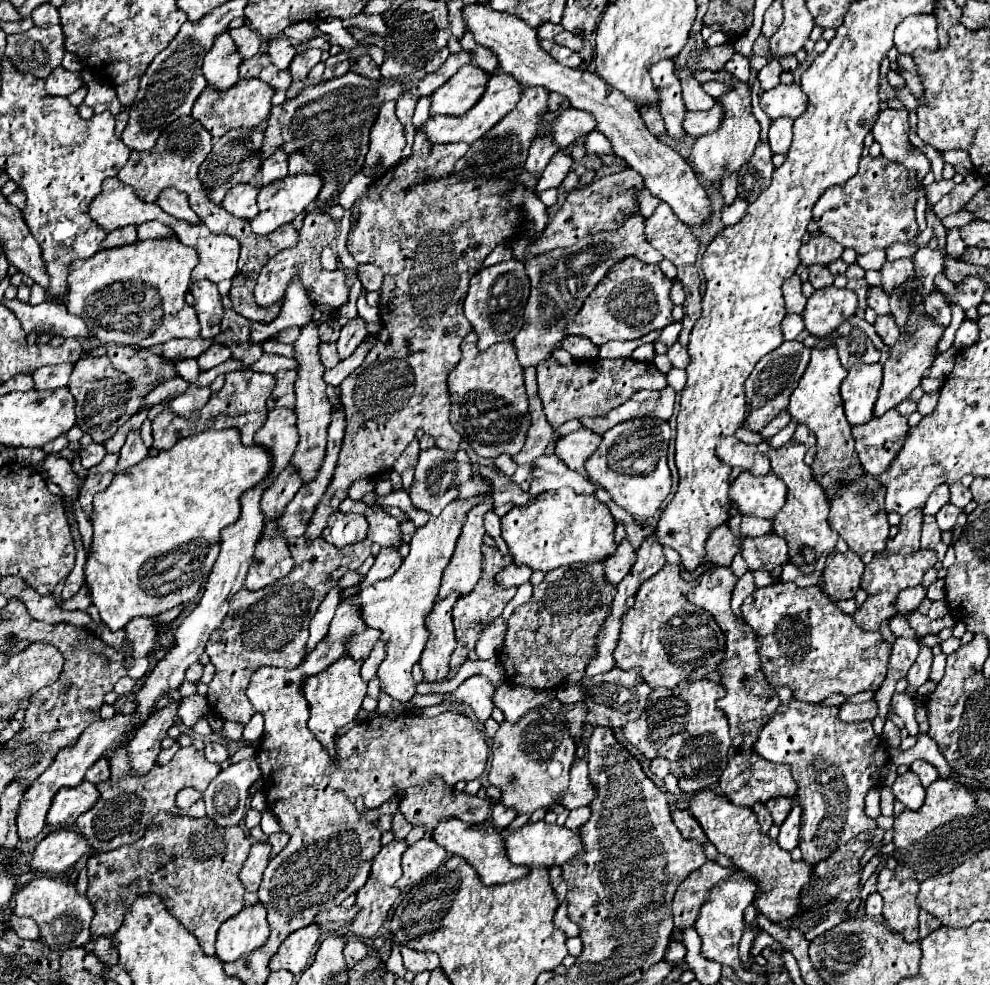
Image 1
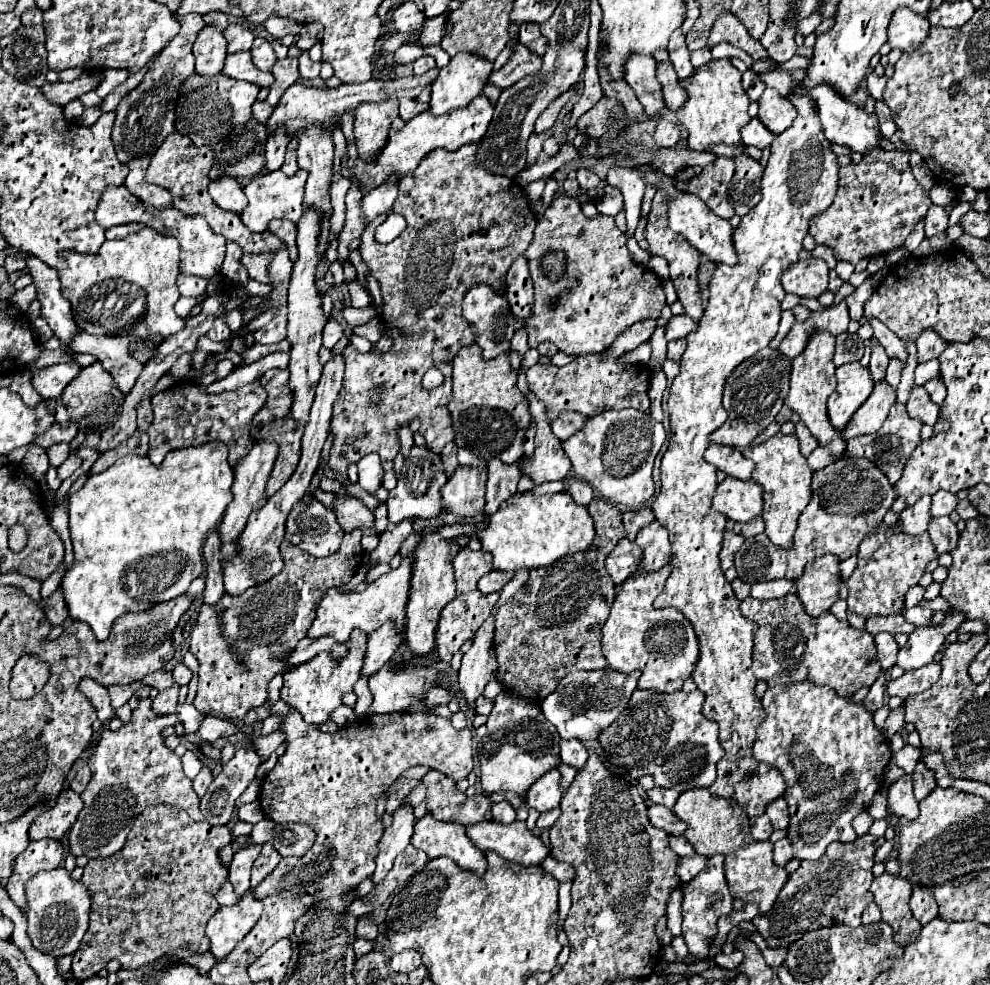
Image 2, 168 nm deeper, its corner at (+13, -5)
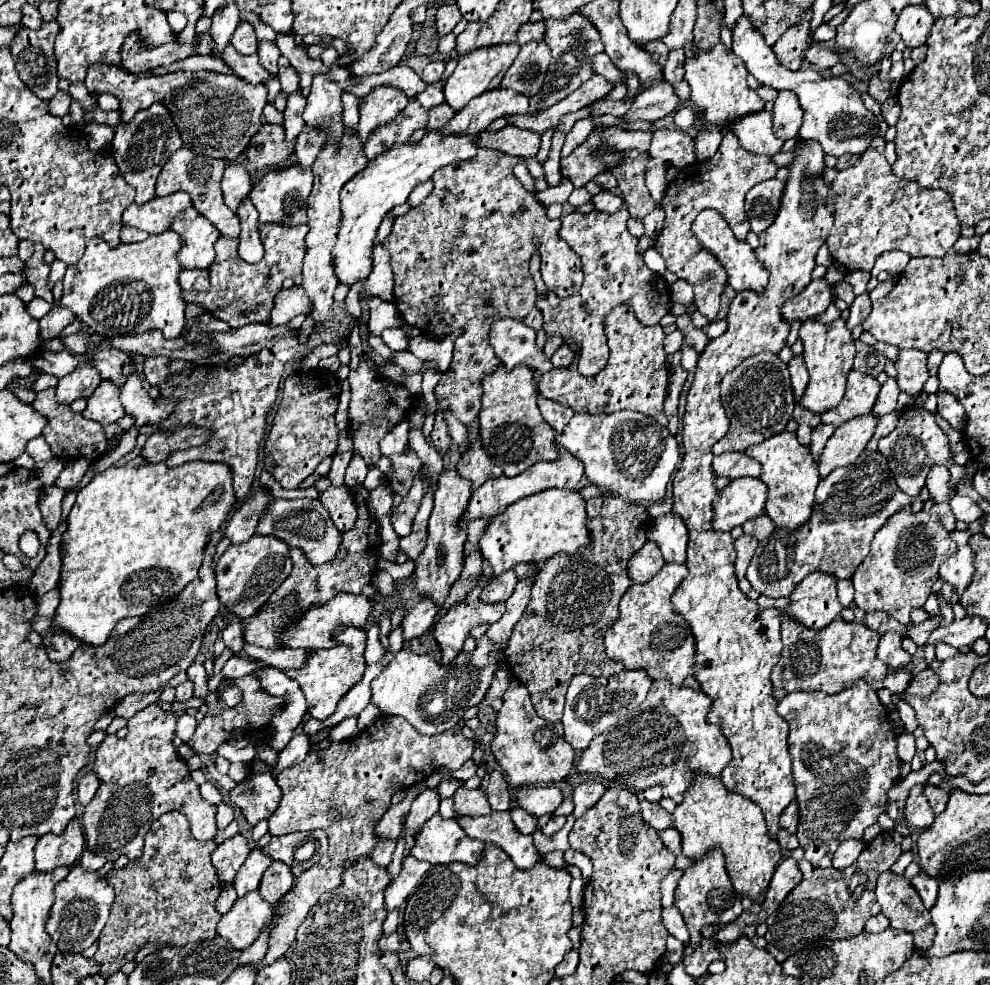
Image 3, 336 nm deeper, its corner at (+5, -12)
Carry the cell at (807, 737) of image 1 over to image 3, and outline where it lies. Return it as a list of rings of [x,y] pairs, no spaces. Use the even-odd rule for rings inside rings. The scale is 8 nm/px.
[[[857,681],[853,683],[853,687],[847,689],[847,697],[843,693],[839,695],[827,695],[827,693],[821,693],[821,691],[813,691],[813,693],[807,693],[807,691],[799,691],[799,693],[789,693],[787,697],[783,697],[777,705],[777,713],[789,723],[789,753],[791,753],[791,759],[793,759],[793,777],[795,777],[795,787],[797,787],[797,801],[799,801],[799,811],[801,811],[801,821],[799,821],[799,827],[797,827],[797,839],[799,839],[799,845],[803,847],[805,851],[805,859],[813,863],[813,867],[831,867],[831,859],[833,859],[833,853],[835,849],[839,847],[839,843],[843,839],[861,839],[863,837],[863,831],[871,825],[877,823],[877,817],[885,811],[887,807],[887,791],[889,787],[899,779],[899,769],[901,769],[901,759],[897,757],[895,753],[895,747],[897,747],[897,735],[893,731],[893,725],[891,725],[891,719],[889,719],[889,711],[887,707],[881,705],[879,697],[877,697],[877,691],[873,687],[869,687],[865,681]]]

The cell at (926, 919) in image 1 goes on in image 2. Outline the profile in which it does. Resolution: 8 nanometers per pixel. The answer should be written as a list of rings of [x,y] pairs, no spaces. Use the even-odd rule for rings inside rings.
[[[913,886],[913,896],[911,896],[911,912],[921,926],[931,922],[937,916],[937,904],[929,892],[929,888],[923,886]]]

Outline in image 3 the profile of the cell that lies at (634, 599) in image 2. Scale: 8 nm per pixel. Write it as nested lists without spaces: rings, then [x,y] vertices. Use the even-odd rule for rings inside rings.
[[[665,563],[651,581],[627,589],[619,603],[619,619],[605,635],[605,651],[613,661],[623,661],[625,669],[645,669],[651,679],[669,679],[673,685],[681,685],[685,677],[693,675],[693,633],[689,623],[671,605],[671,595],[685,575],[685,563]]]

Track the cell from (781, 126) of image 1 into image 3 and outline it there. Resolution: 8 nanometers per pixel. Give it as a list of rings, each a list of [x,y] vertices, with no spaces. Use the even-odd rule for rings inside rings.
[[[767,111],[737,117],[733,121],[733,135],[737,135],[743,149],[757,155],[775,155],[783,147],[783,141],[773,133],[771,113]]]

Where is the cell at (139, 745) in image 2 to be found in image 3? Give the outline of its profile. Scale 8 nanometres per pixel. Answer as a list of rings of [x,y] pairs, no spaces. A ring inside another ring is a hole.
[[[153,703],[129,719],[129,733],[125,739],[107,735],[97,747],[93,771],[99,777],[99,789],[83,811],[87,849],[95,855],[107,859],[117,859],[121,855],[127,855],[129,859],[141,857],[151,823],[167,811],[181,811],[197,841],[215,837],[215,807],[203,801],[199,785],[189,777],[187,763],[173,747],[175,725],[177,715],[165,713]]]

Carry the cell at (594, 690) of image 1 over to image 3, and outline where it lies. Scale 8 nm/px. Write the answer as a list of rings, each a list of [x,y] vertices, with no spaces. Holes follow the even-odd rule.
[[[625,669],[619,675],[613,677],[591,677],[591,675],[579,675],[573,677],[567,691],[565,711],[563,711],[563,727],[565,727],[565,741],[577,749],[583,751],[591,743],[591,739],[605,729],[613,727],[621,715],[627,713],[627,709],[637,709],[647,697],[647,691],[651,687],[653,679],[645,673],[645,669]]]

